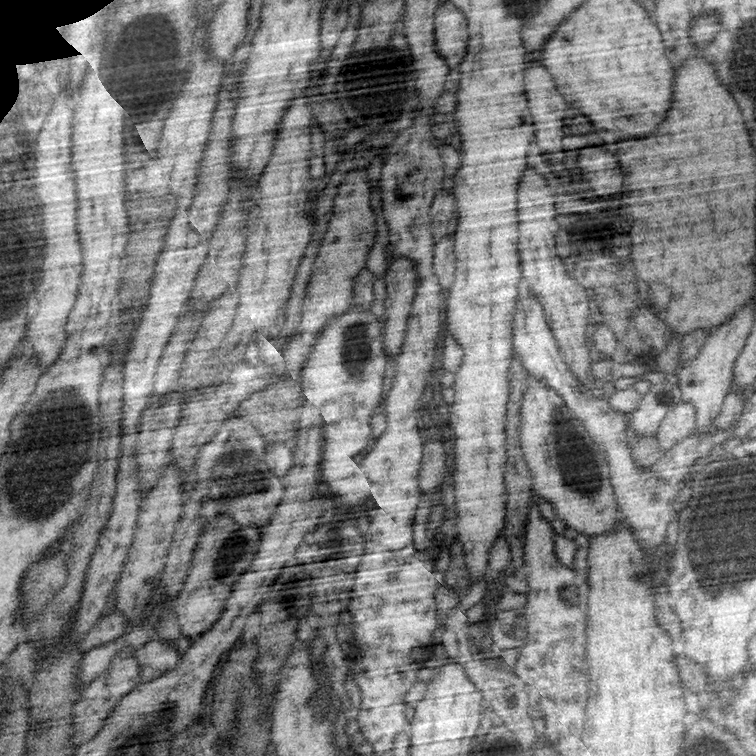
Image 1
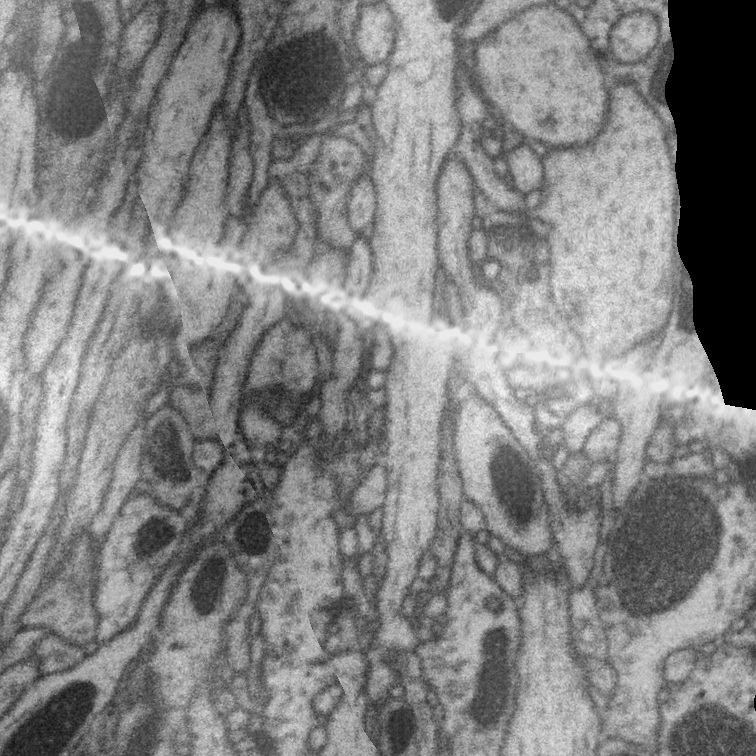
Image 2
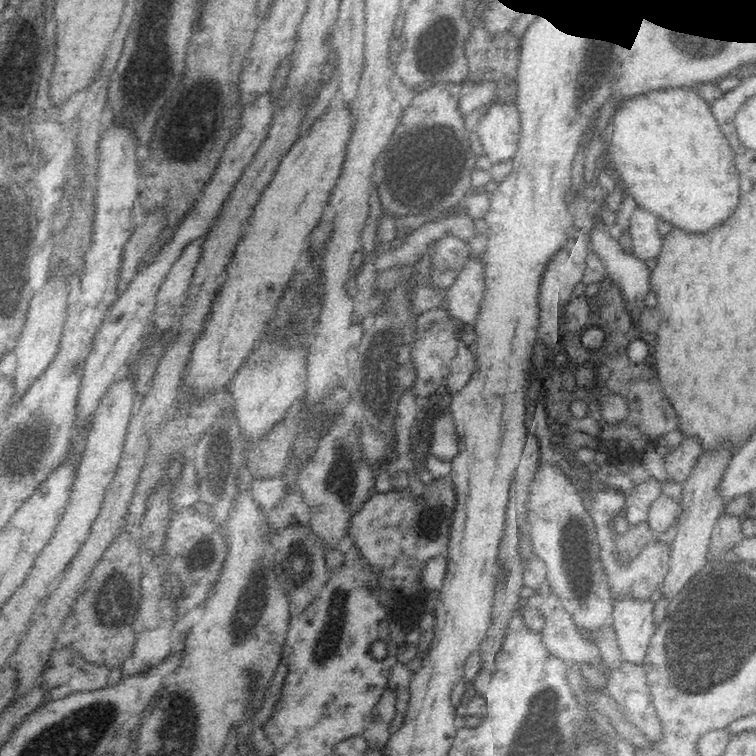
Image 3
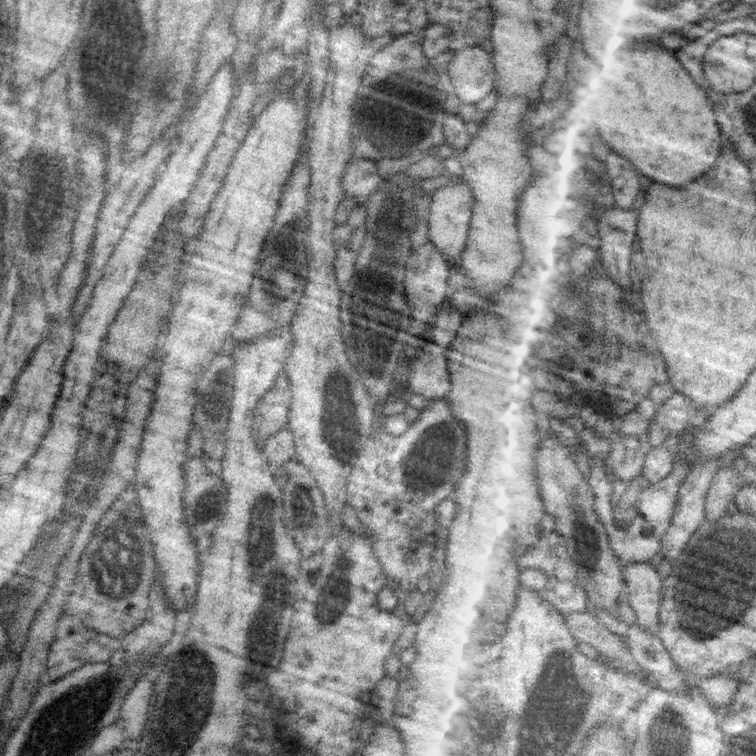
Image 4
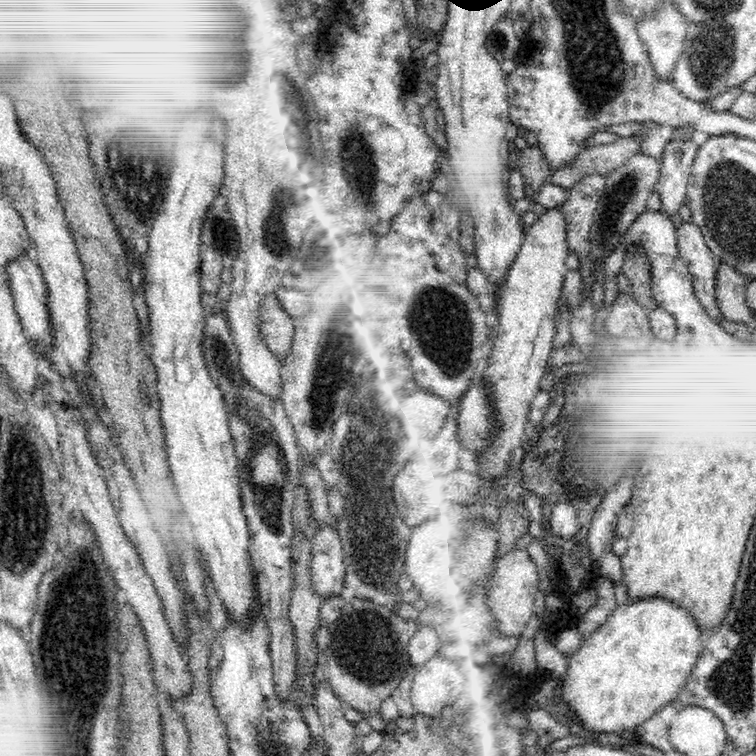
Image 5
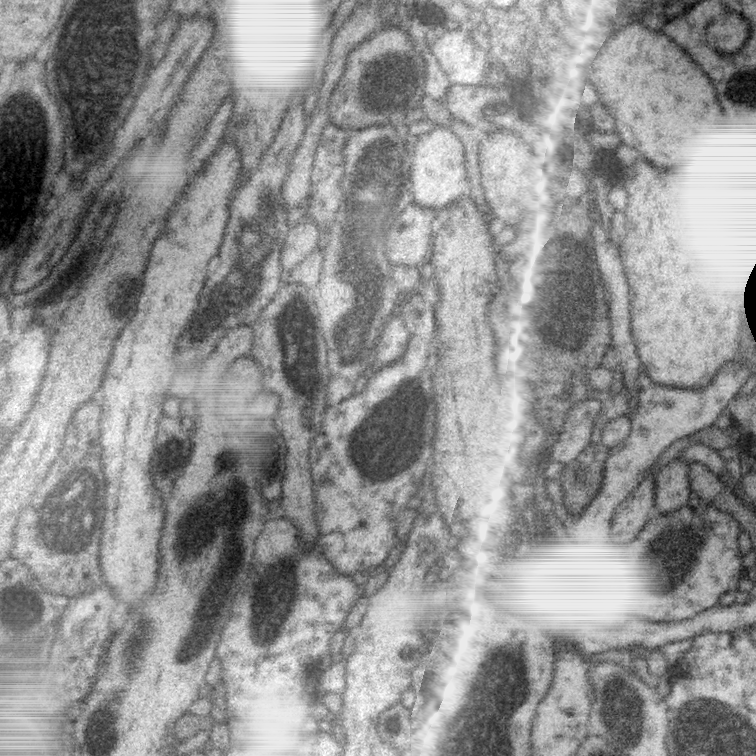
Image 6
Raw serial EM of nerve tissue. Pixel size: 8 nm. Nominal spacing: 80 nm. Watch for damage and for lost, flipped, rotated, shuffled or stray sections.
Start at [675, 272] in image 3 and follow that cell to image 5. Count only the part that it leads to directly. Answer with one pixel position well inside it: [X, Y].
[699, 488]

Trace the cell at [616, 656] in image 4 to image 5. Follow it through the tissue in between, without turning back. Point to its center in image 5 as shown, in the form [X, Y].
[605, 158]

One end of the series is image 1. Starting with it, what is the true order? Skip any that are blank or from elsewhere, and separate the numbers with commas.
1, 2, 3, 4, 5, 6

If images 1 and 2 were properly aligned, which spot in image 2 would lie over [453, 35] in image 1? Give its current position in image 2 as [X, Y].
[381, 33]

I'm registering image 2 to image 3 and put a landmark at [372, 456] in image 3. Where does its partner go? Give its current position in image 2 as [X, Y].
[305, 374]

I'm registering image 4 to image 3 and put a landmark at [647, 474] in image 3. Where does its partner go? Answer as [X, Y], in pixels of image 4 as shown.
[642, 424]

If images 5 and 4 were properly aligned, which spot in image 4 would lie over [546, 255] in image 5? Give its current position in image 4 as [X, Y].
[527, 519]

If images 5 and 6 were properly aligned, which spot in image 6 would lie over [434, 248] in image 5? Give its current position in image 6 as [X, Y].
[368, 513]

